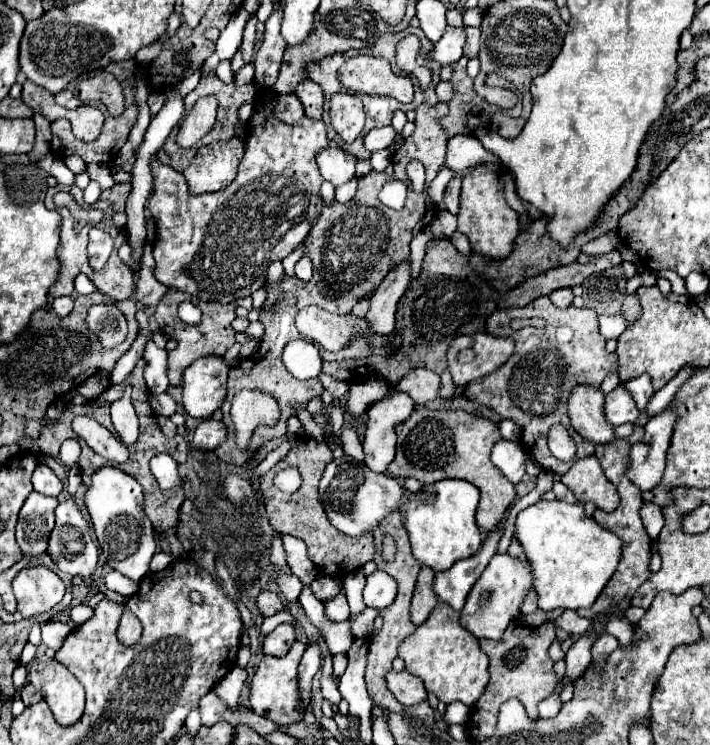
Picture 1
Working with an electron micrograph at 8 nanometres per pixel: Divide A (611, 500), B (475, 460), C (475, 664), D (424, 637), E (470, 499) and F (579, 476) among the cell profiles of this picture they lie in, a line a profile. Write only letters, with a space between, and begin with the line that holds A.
A F
B
C D
E

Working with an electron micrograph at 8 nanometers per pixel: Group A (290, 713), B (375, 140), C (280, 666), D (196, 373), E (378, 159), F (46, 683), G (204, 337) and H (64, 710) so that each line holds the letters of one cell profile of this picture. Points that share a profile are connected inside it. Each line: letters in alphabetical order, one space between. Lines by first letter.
A C
B
D
E
F H
G

